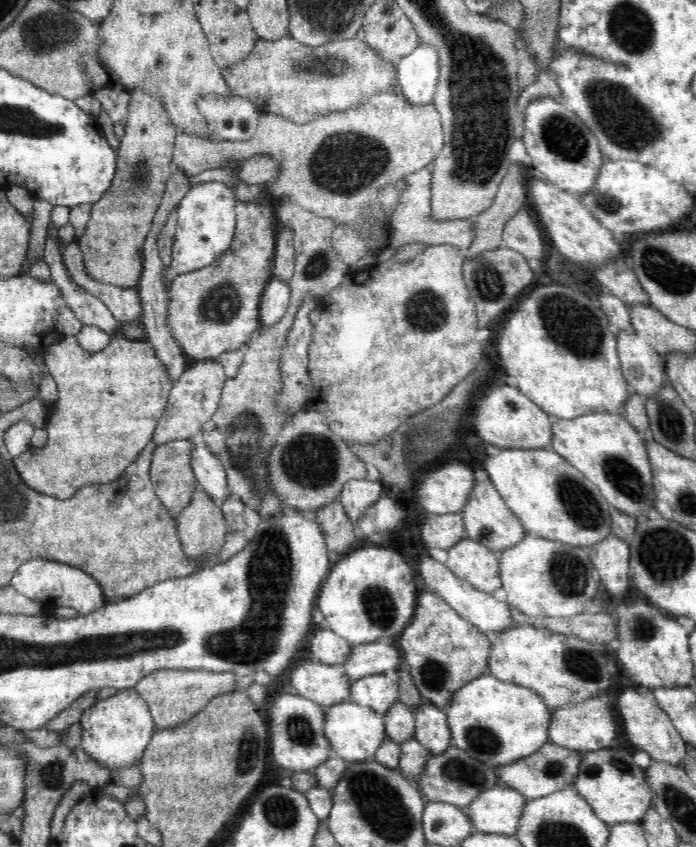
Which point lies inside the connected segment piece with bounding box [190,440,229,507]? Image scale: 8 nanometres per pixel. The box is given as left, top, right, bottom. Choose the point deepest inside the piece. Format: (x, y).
(209, 473)

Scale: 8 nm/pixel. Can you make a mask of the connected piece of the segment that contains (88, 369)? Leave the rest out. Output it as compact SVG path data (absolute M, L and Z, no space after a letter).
M117 335L111 337L106 348L94 354L84 352L74 336L64 336L58 341L43 352L45 365L59 393L57 401L50 406L46 420L46 446L32 446L22 456L13 458L13 463L20 478L30 488L58 500L68 500L82 486L108 484L116 480L138 458L166 410L174 383L165 364L146 339L134 341Z

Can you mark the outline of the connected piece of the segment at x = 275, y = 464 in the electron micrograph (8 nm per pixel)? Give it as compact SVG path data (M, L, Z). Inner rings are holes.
M302 407L290 424L282 428L268 458L270 487L287 506L314 513L318 508L340 498L342 486L348 480L364 480L366 463L353 453L346 442L328 428L326 417L318 409Z

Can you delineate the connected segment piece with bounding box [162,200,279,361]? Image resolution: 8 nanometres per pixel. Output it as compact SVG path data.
M237 200L236 230L228 252L224 252L210 266L194 272L175 276L169 269L162 270L164 289L168 297L167 326L171 328L171 333L183 352L192 359L218 359L221 354L239 350L242 344L248 344L260 331L260 298L274 272L275 240L279 226L274 217L275 213L268 214L258 203Z

